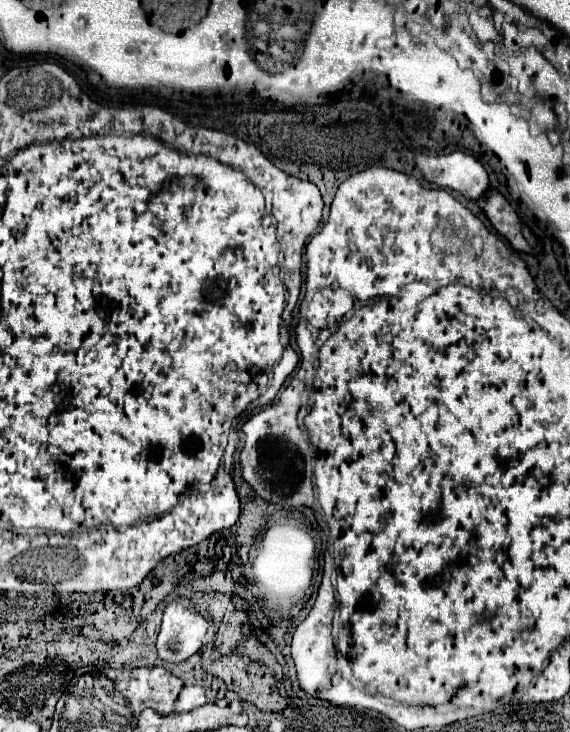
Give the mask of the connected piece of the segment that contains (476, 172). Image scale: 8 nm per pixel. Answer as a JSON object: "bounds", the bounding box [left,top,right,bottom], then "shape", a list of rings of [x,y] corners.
{"bounds":[416,152,488,200],"shape":[[[452,152],[448,156],[416,156],[416,168],[428,182],[440,188],[452,188],[466,198],[476,200],[488,190],[488,174],[482,164],[464,152]]]}

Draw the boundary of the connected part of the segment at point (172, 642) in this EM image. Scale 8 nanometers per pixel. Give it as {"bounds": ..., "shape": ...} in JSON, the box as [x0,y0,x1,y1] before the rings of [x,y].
{"bounds":[156,598,210,662],"shape":[[[174,598],[162,616],[156,650],[166,662],[188,660],[202,648],[210,622],[196,614],[186,598]]]}

